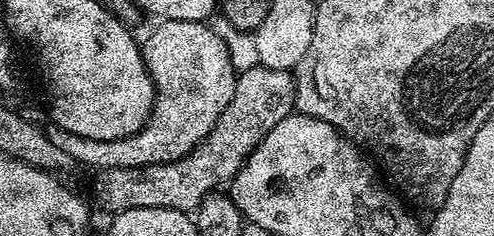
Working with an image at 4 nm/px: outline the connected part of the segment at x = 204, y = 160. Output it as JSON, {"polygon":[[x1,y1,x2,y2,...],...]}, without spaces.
{"polygon":[[260,65,244,70,236,77,233,100,229,100,229,108,225,108,225,112,221,112,217,124,211,130,209,139,211,150,200,149,198,152,181,159,180,162,174,163,170,167,172,178,163,178,165,170,161,166,113,168,102,171,98,175,100,178,95,182,95,194,99,197,100,204,105,209,111,210,110,212,122,212,133,208,173,208,174,210,193,212,199,207,201,200,218,187,215,186,218,182,230,183,236,172,243,166,244,157,250,154,252,150,256,150,261,144,261,140,265,140,265,136,269,136,269,132,273,128,277,128,277,124,281,124,281,120,285,120,285,116,294,110,295,79,288,71,274,70,268,66]]}

